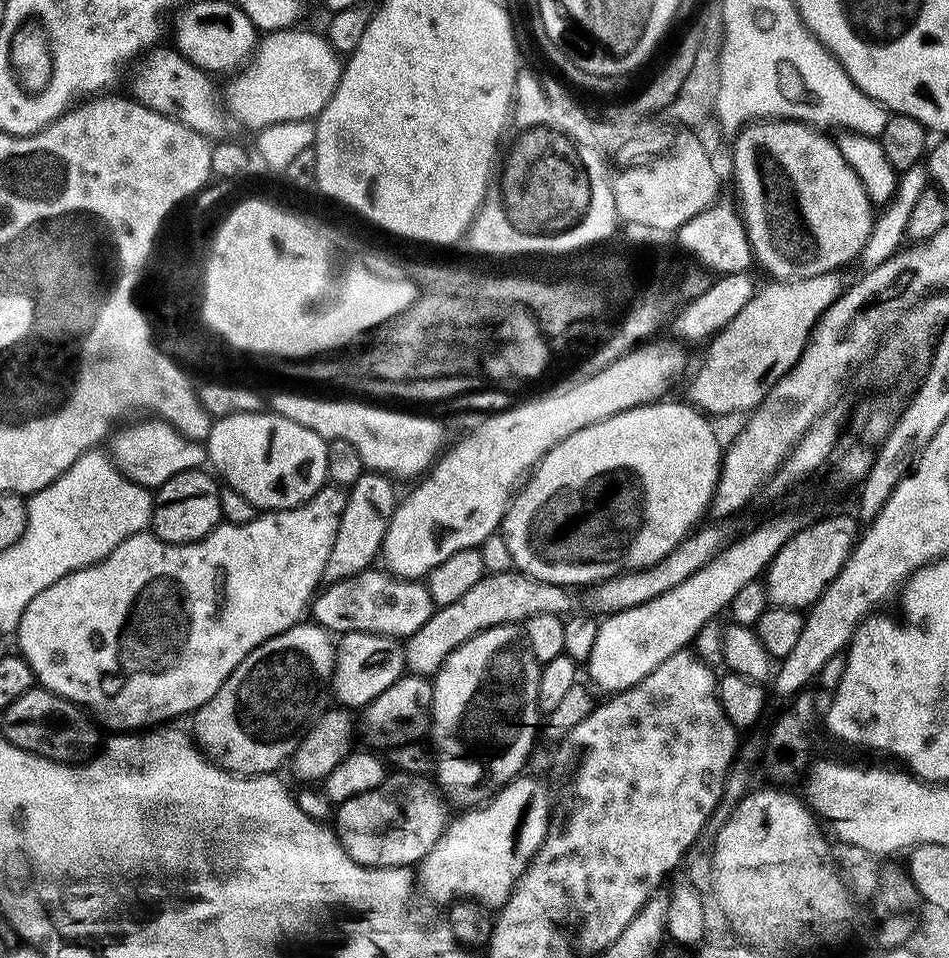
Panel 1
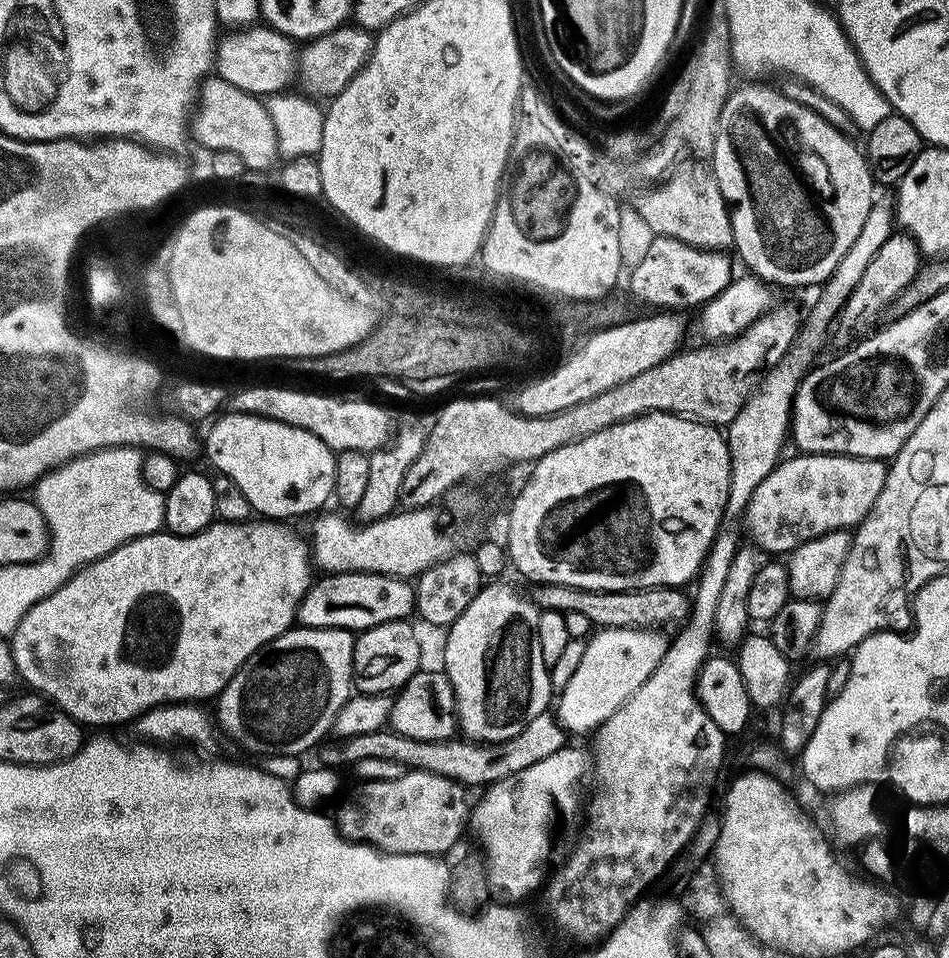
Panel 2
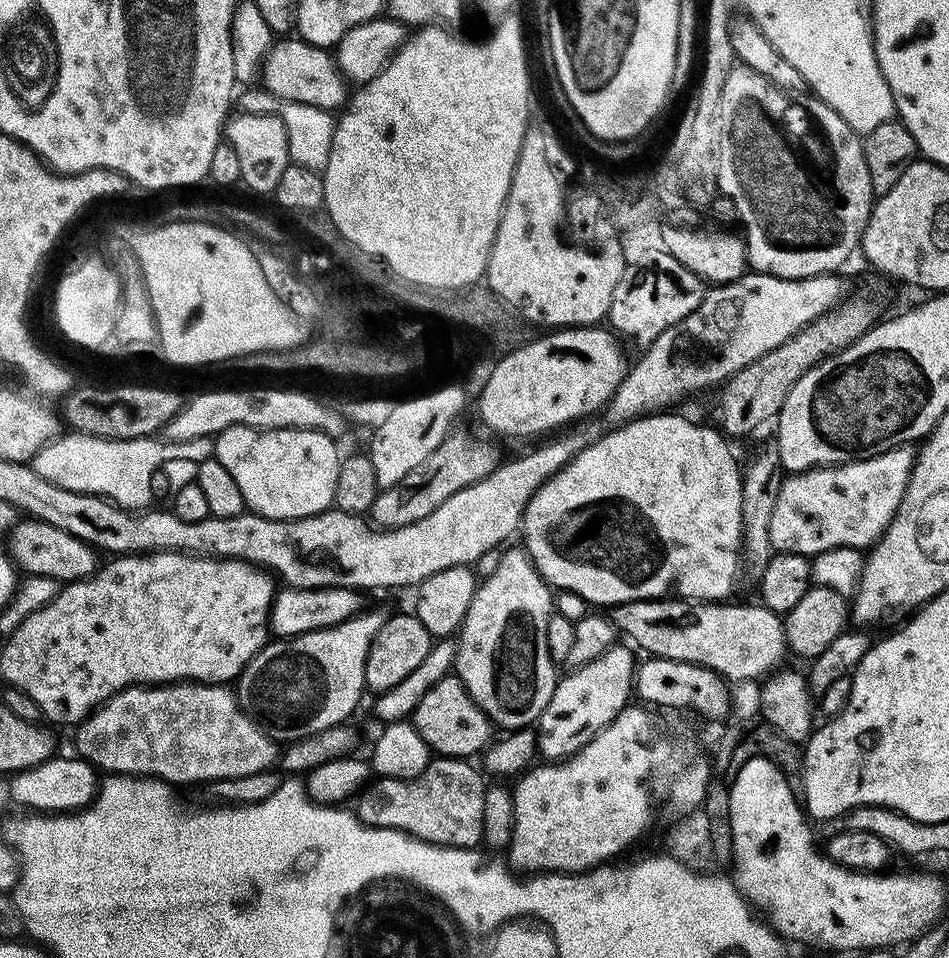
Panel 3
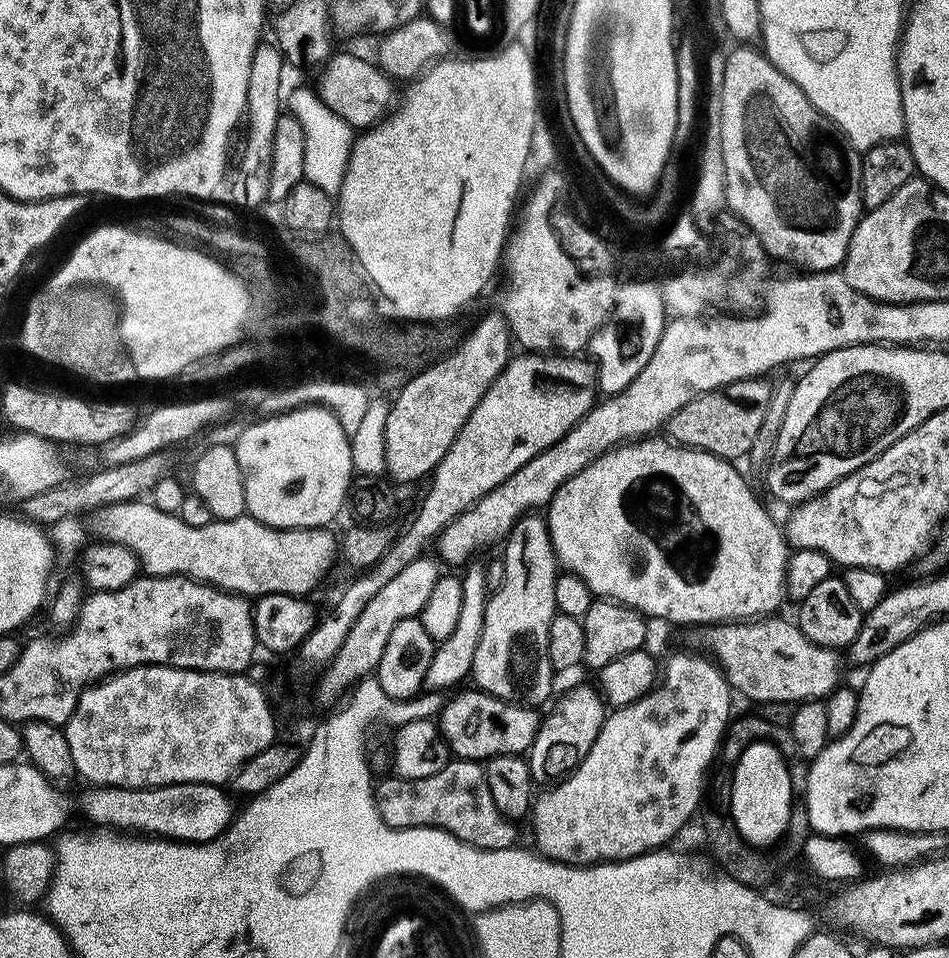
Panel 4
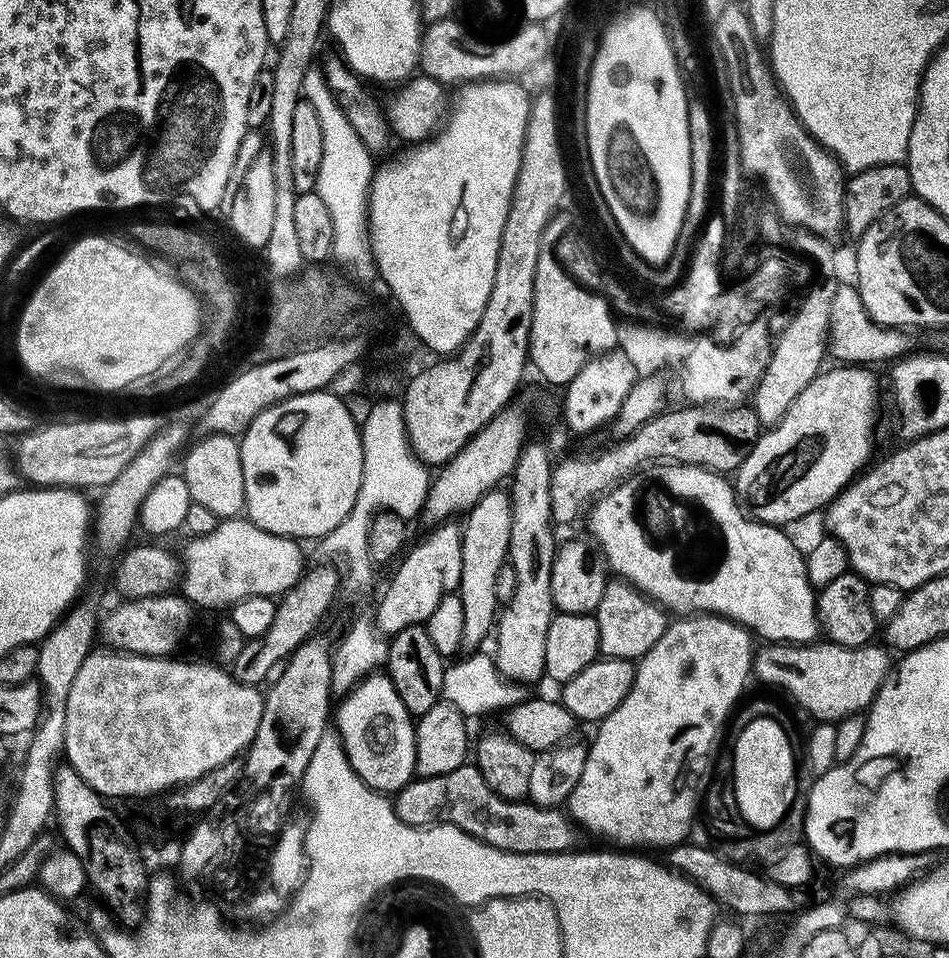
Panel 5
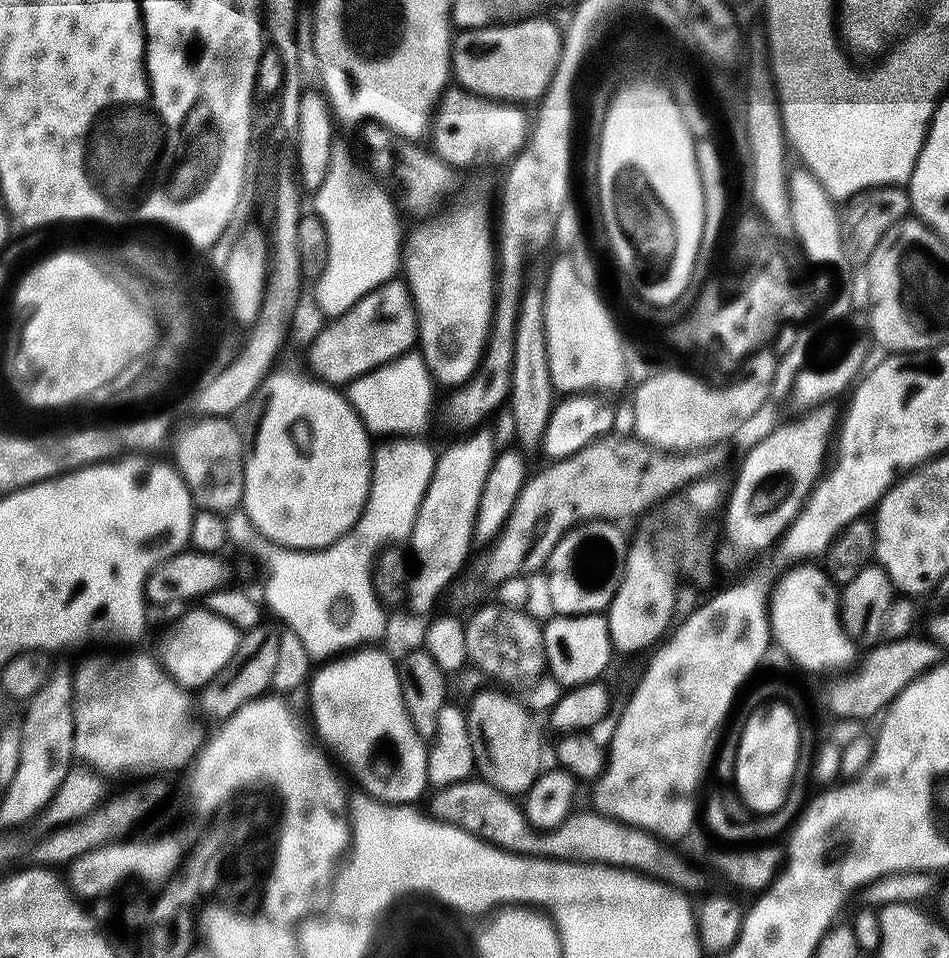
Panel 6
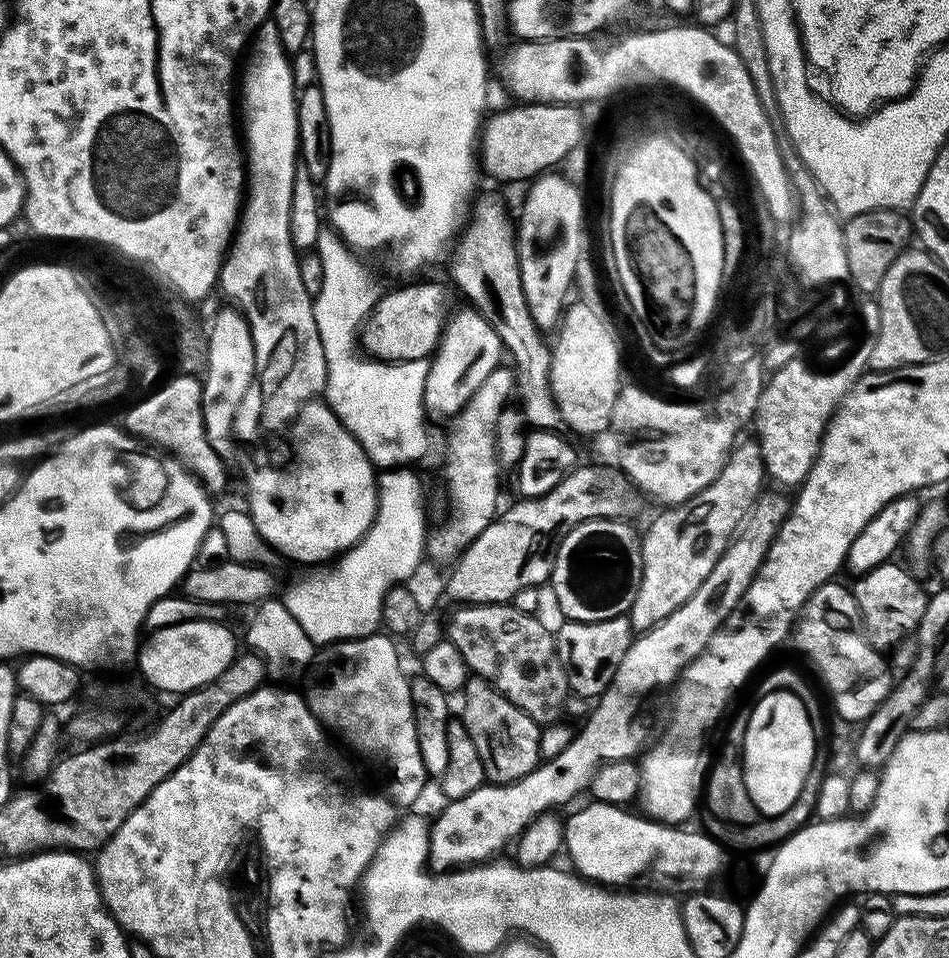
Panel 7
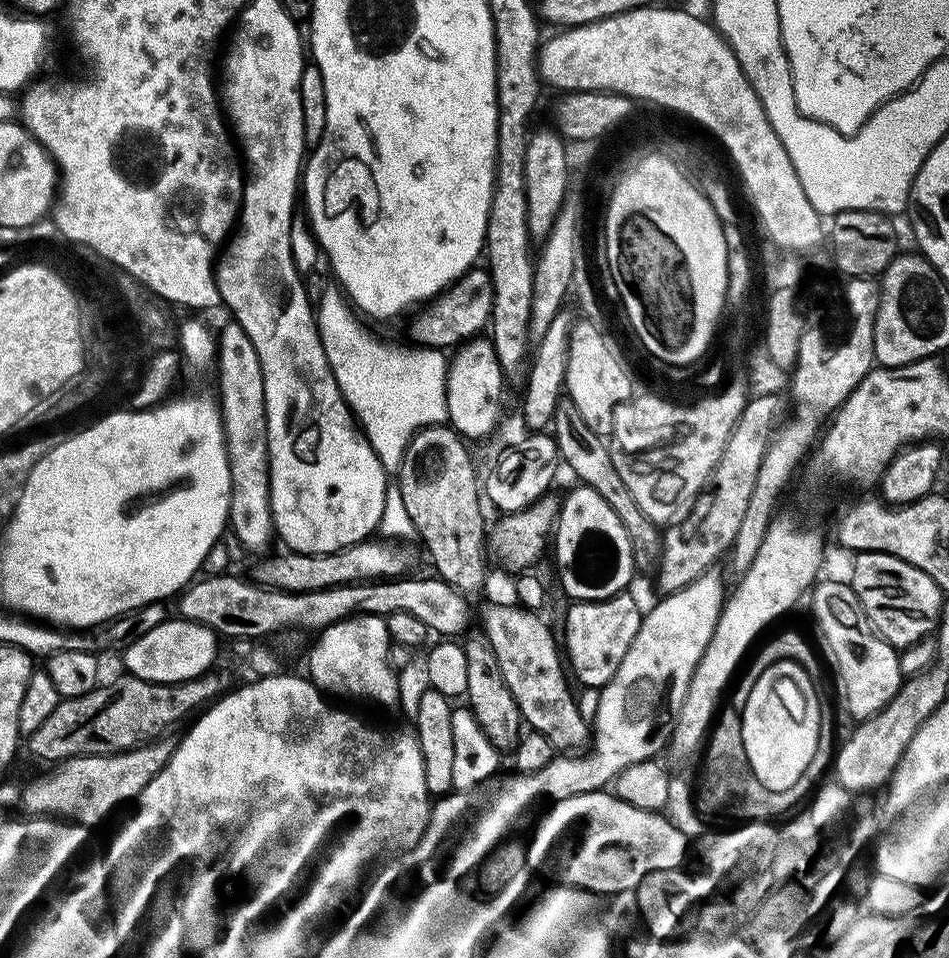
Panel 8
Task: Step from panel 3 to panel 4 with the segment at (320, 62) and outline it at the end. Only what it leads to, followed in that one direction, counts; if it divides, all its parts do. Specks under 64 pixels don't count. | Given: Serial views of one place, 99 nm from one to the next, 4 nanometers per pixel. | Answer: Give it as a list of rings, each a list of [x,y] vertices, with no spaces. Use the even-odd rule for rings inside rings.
[[[337,51],[327,64],[319,69],[320,81],[314,84],[314,91],[320,96],[338,118],[342,118],[353,130],[367,130],[379,124],[388,115],[394,104],[392,87],[394,81],[380,67],[352,52]]]

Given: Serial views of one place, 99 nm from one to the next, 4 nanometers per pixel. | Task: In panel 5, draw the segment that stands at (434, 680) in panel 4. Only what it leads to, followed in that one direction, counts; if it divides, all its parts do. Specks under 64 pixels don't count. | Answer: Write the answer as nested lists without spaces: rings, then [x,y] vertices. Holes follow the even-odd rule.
[[[495,490],[486,493],[480,501],[469,509],[462,520],[460,533],[460,545],[462,546],[462,574],[460,575],[460,587],[458,595],[462,602],[462,642],[461,649],[471,654],[481,647],[484,639],[493,635],[498,619],[500,604],[500,592],[496,587],[500,584],[500,571],[505,571],[508,560],[508,547],[510,546],[510,526],[512,525],[512,508],[509,504],[509,493],[503,490]]]

